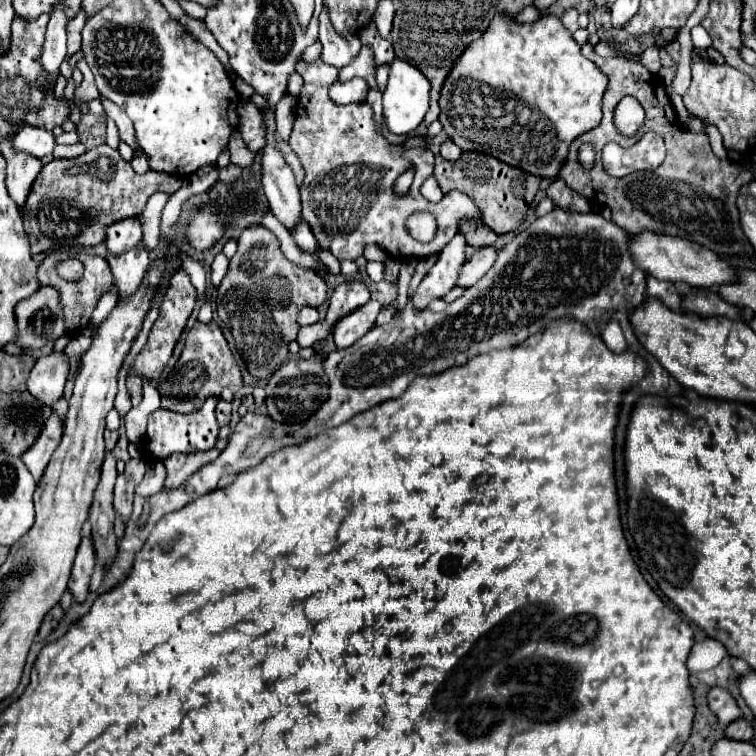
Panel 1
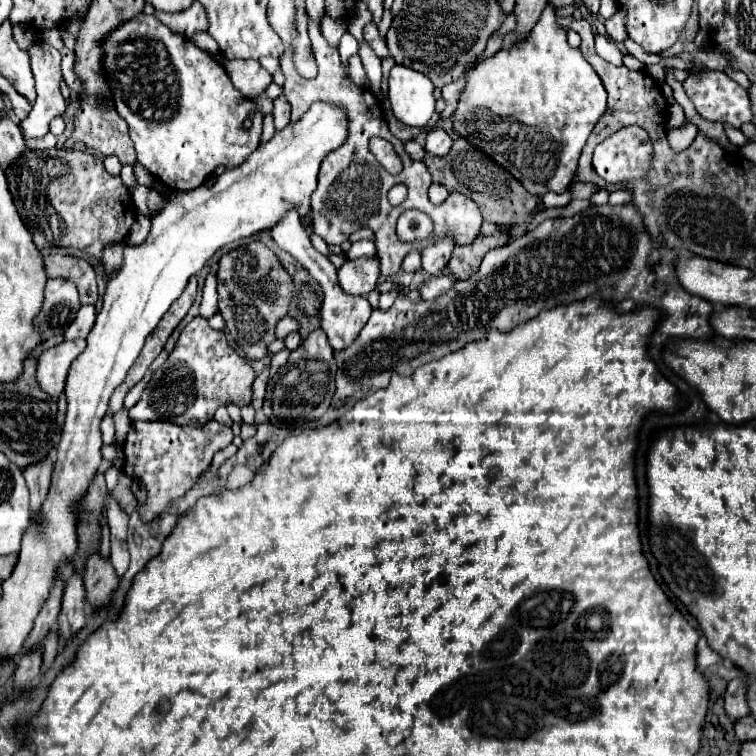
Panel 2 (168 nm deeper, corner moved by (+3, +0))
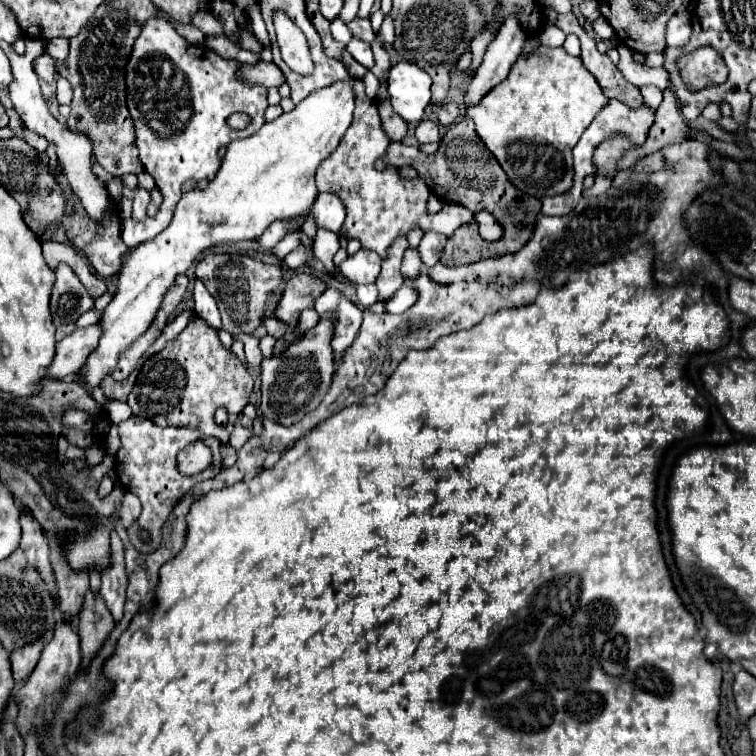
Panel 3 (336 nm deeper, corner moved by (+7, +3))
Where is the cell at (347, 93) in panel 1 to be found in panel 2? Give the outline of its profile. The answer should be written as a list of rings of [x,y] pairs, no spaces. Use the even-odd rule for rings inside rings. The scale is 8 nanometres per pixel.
[[[346,32],[346,34],[342,36],[342,40],[340,40],[340,44],[338,44],[338,52],[340,52],[340,60],[342,60],[342,64],[344,64],[344,70],[348,70],[348,60],[350,60],[350,56],[358,54],[358,42],[356,42],[356,38],[354,38],[350,32]]]

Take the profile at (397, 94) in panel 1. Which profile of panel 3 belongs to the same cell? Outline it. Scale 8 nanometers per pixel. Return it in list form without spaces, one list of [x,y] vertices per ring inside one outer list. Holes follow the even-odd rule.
[[[408,61],[390,69],[388,93],[392,109],[408,123],[422,121],[422,115],[430,103],[430,75]]]

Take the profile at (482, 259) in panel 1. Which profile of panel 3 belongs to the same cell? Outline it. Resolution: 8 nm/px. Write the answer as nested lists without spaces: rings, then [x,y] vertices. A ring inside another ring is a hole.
[[[402,285],[386,303],[386,311],[392,313],[392,315],[400,315],[404,313],[408,307],[412,307],[418,299],[418,293],[414,287],[408,287],[408,285]]]

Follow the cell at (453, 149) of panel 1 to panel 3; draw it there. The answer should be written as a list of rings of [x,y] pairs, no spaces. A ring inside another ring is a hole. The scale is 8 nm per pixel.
[[[422,121],[418,127],[416,127],[416,139],[420,143],[438,143],[440,141],[440,127],[438,123],[434,121]]]

